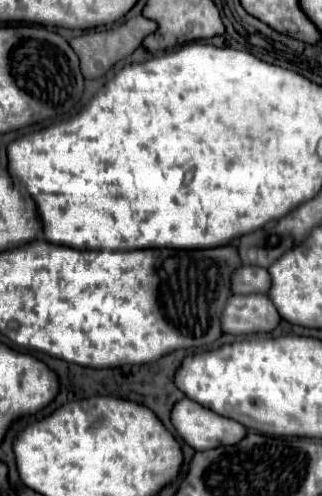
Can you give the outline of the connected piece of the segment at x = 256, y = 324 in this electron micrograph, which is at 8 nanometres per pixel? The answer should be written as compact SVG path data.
M264 293L230 295L222 311L222 331L232 335L272 331L278 321L280 315Z

